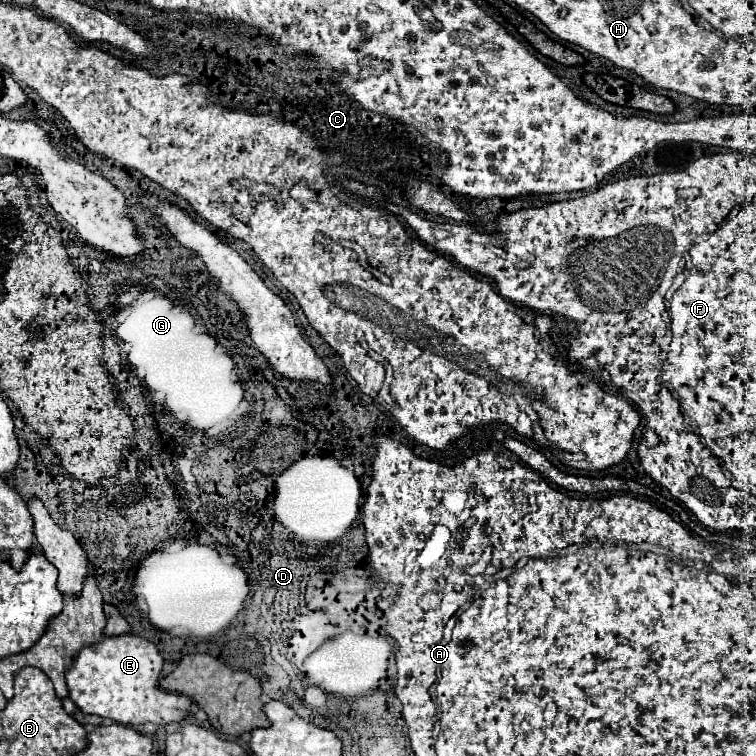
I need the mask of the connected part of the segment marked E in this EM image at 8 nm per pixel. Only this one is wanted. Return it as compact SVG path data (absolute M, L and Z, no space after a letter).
M131 633L105 637L99 645L81 649L79 657L75 657L75 663L67 671L69 697L83 713L123 725L181 723L191 709L191 701L185 695L167 693L159 687L163 665L163 655L143 637Z

